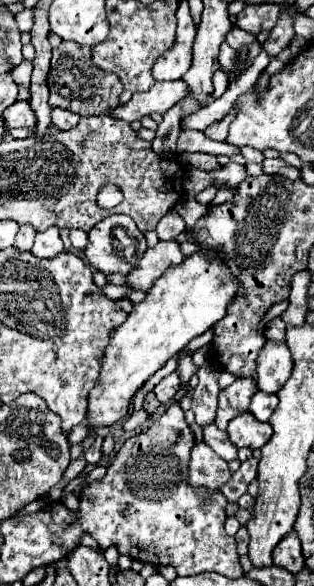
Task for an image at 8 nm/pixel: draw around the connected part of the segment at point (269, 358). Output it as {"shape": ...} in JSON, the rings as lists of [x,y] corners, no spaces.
{"shape":[[[267,340],[257,358],[257,386],[263,392],[277,392],[291,376],[293,360],[287,342]]]}

